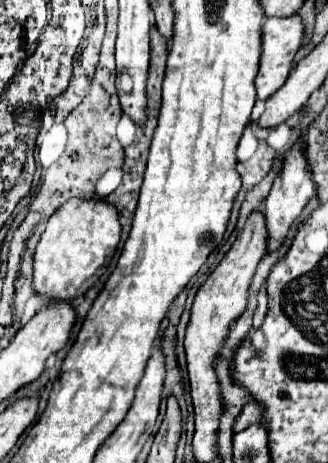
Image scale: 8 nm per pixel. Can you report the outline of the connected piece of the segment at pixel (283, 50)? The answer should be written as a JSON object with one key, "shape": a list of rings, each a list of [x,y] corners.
{"shape":[[[288,16],[288,18],[268,18],[262,24],[262,52],[260,52],[260,70],[256,76],[256,98],[266,100],[270,94],[274,94],[288,78],[290,64],[300,48],[304,26],[300,22],[300,16]]]}

